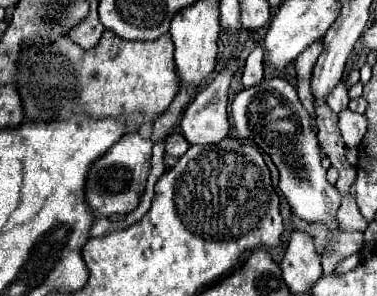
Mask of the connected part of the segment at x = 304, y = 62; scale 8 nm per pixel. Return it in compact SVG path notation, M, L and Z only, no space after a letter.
M320 38L307 47L295 60L295 72L297 78L297 93L305 109L312 118L313 130L317 133L316 115L313 105L313 95L310 88L311 75L315 62L323 50L323 40Z

